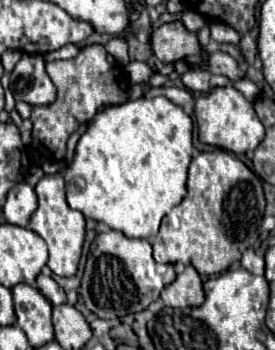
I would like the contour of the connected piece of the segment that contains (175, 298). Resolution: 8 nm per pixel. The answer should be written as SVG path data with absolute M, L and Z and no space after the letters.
M187 265L185 271L177 275L177 279L161 291L161 299L165 307L183 309L183 307L201 305L205 301L205 293L203 293L203 281L199 279L199 273L191 265Z

